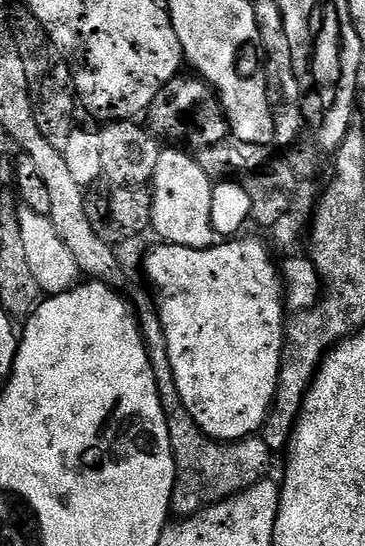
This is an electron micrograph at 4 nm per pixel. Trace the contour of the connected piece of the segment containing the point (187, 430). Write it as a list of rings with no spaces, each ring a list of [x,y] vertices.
[[[153,306],[142,307],[139,310],[137,308],[136,320],[156,377],[168,425],[168,437],[172,441],[172,457],[176,461],[176,481],[170,502],[173,514],[178,517],[195,515],[198,511],[211,507],[213,503],[229,499],[232,495],[239,495],[244,489],[267,478],[271,474],[272,452],[268,445],[264,445],[262,438],[251,437],[237,439],[235,443],[219,443],[217,439],[210,439],[203,433],[192,421],[188,409],[184,409],[178,391],[174,388],[174,374],[168,361],[168,345],[157,310]]]

